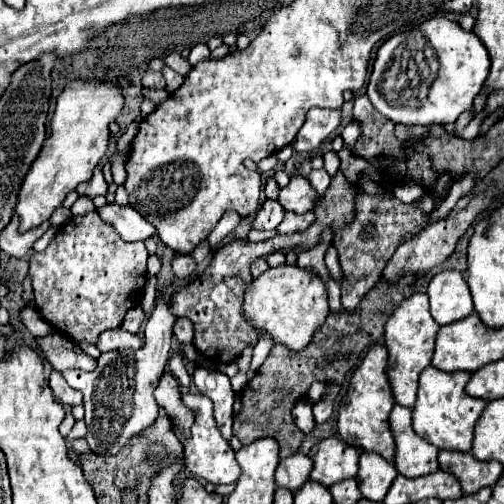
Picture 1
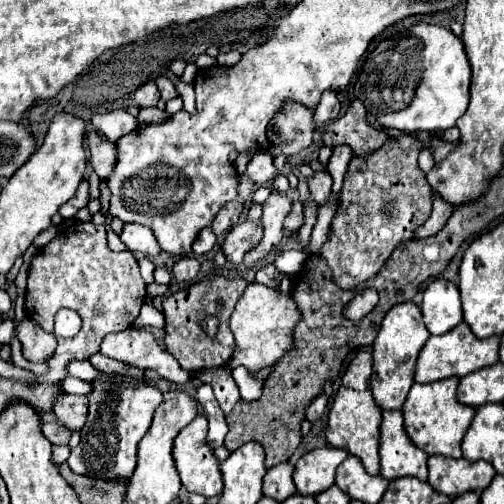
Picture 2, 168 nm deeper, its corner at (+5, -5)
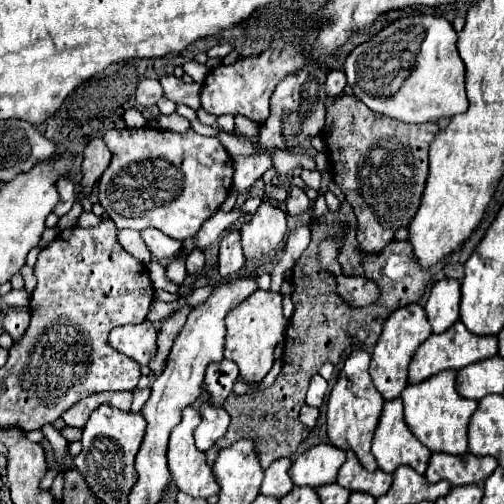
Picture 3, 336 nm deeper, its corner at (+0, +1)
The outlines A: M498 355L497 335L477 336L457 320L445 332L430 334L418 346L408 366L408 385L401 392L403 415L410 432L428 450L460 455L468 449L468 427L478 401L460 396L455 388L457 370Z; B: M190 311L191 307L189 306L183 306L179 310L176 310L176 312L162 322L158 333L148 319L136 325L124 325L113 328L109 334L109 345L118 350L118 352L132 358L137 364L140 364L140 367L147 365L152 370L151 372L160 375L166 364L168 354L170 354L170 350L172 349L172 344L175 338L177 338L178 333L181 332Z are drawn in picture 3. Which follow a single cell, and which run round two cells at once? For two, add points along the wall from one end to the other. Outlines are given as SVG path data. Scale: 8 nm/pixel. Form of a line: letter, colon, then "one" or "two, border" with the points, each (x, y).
A: two, border (456, 371), (448, 368), (409, 385)
B: two, border (157, 333), (155, 341), (156, 351), (147, 364)

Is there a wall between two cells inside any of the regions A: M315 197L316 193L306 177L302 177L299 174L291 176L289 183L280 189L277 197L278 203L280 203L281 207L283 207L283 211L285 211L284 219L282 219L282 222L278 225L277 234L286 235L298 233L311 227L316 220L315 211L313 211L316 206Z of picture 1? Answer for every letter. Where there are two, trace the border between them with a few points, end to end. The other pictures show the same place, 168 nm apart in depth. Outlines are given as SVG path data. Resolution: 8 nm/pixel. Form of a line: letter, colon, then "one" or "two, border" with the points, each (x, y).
A: two, border (312, 210), (305, 210), (301, 213), (285, 212)

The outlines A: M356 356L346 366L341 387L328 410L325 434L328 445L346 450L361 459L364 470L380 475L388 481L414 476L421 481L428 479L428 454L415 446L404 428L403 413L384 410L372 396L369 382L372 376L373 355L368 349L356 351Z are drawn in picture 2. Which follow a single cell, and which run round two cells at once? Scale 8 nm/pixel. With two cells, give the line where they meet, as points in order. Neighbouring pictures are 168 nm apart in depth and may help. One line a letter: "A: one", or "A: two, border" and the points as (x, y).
A: two, border (382, 411), (378, 447), (380, 474)

